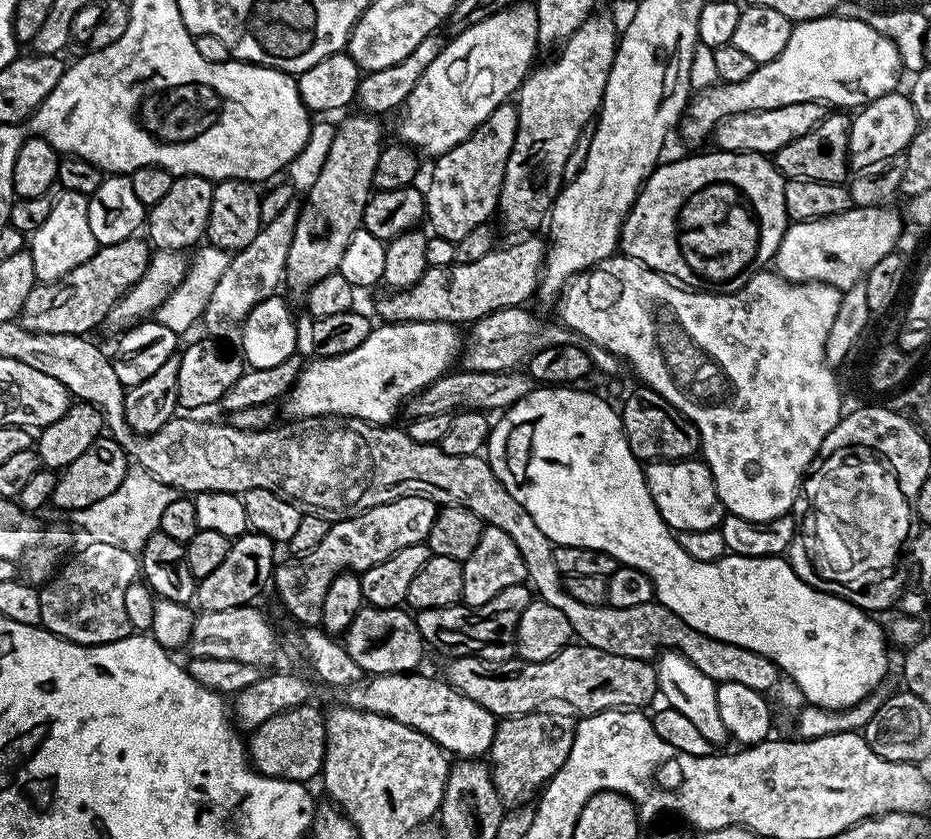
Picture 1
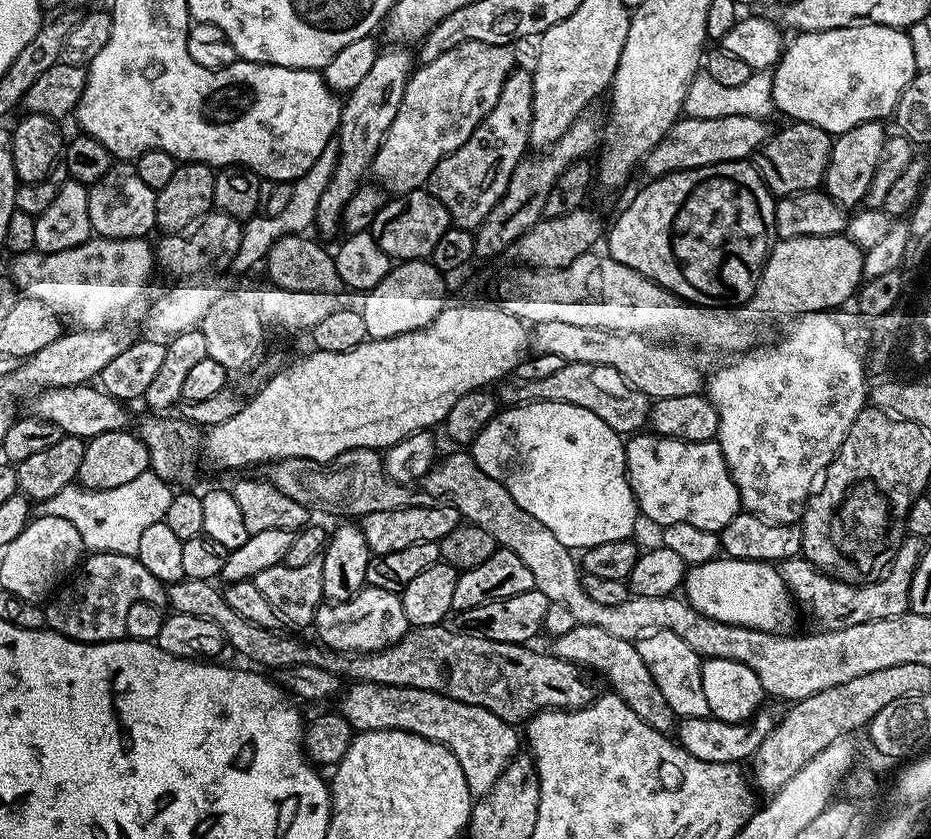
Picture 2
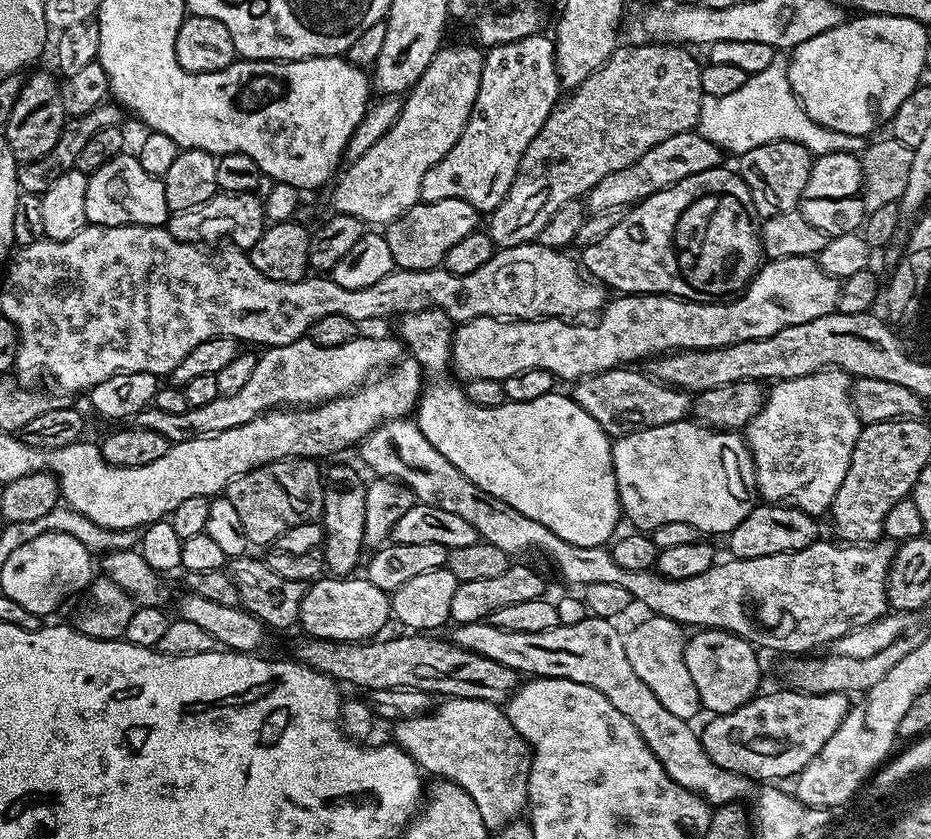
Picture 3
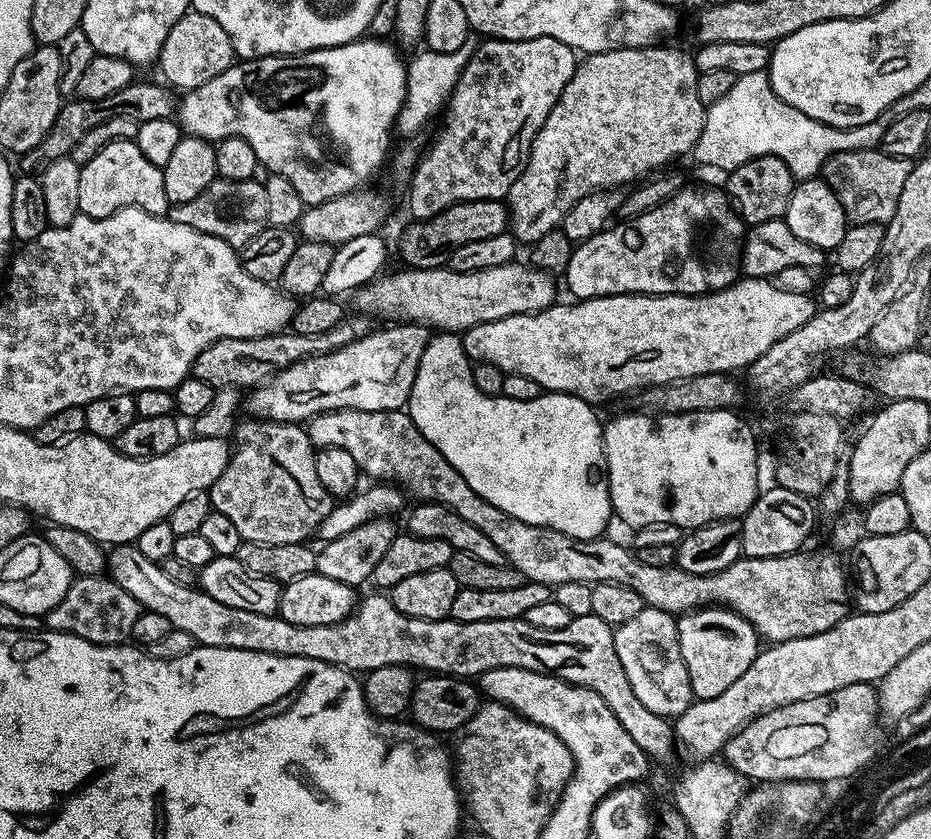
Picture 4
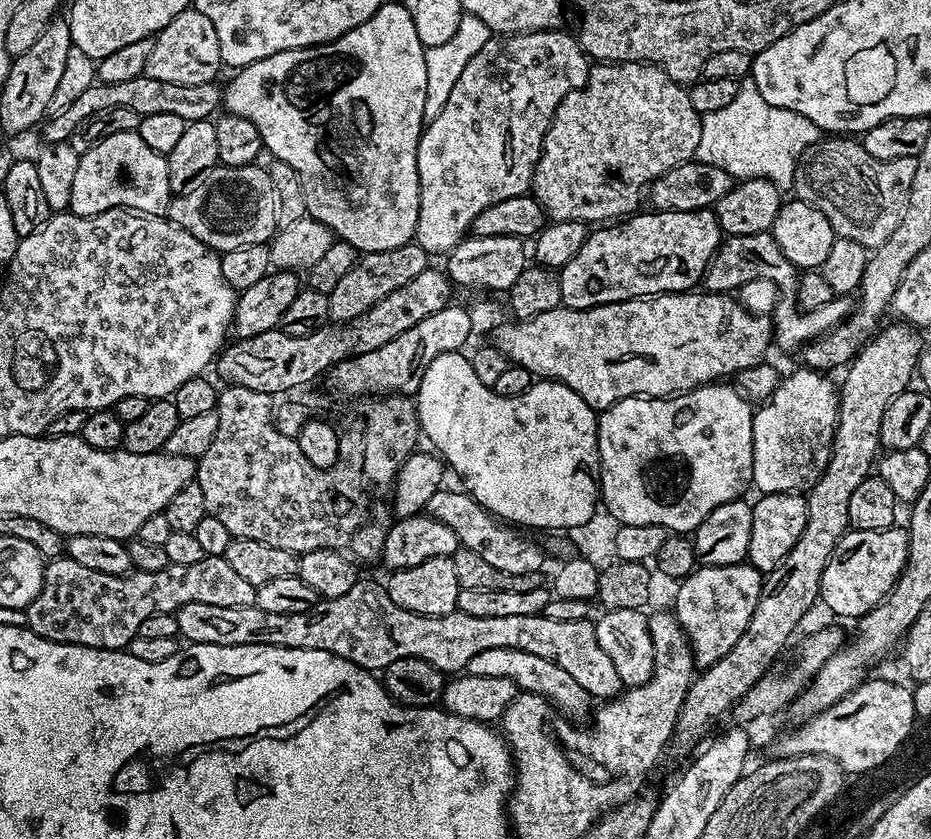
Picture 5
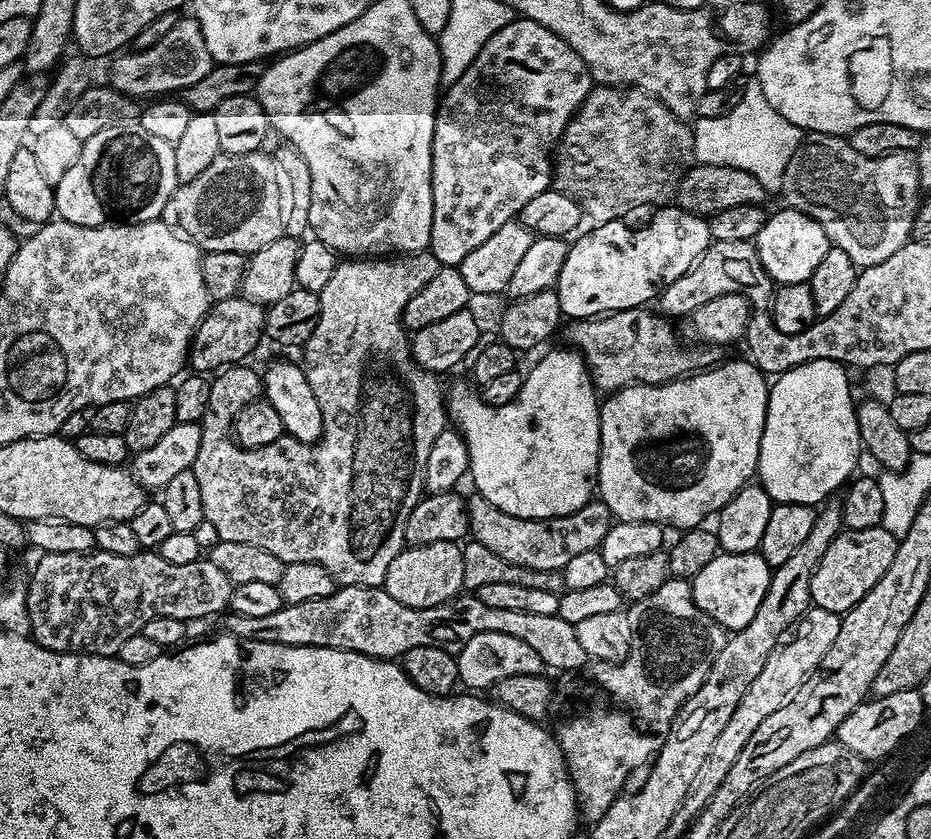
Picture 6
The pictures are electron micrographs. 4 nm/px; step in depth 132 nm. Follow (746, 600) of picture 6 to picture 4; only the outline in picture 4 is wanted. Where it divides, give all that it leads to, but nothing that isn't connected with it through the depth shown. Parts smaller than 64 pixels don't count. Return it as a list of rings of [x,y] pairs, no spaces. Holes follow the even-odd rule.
[[[709,606],[685,612],[677,619],[678,642],[682,650],[682,662],[686,662],[686,674],[690,674],[692,695],[697,700],[718,698],[736,679],[746,674],[750,662],[762,644],[754,626],[746,622],[730,608]]]

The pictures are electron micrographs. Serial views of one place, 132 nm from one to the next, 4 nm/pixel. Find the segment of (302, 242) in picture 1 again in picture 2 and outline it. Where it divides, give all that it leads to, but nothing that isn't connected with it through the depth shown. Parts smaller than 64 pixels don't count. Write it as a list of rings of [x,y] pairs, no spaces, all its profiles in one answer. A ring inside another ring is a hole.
[[[388,46],[388,49],[377,55],[374,66],[370,66],[366,78],[362,78],[359,86],[343,97],[340,110],[340,125],[336,128],[334,143],[336,145],[336,165],[334,174],[322,190],[322,198],[318,198],[315,231],[324,236],[332,236],[340,228],[342,210],[346,210],[346,202],[350,202],[355,192],[361,188],[363,178],[369,173],[372,160],[378,154],[386,134],[390,130],[390,122],[398,114],[398,106],[402,102],[404,87],[414,71],[414,56],[404,46]]]

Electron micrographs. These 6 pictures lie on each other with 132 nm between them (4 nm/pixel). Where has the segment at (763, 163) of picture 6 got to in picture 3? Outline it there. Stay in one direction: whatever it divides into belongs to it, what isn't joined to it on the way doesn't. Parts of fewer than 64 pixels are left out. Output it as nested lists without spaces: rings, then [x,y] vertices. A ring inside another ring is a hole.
[[[778,54],[773,58],[766,70],[751,73],[747,82],[739,90],[734,90],[734,94],[725,94],[722,98],[705,96],[700,107],[698,131],[725,153],[733,154],[754,150],[754,146],[762,146],[775,140],[798,142],[806,146],[806,150],[811,152],[813,157],[839,152],[860,154],[866,147],[865,137],[830,130],[814,122],[814,118],[806,114],[790,86],[788,56],[784,54]]]

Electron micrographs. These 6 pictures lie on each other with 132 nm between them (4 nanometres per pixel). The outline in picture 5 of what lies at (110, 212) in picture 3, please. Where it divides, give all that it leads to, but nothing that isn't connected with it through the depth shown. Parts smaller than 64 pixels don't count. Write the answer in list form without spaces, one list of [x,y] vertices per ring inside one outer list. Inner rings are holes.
[[[123,132],[110,134],[110,138],[102,138],[102,142],[80,153],[68,206],[75,216],[97,216],[111,208],[164,216],[172,197],[167,155],[150,150],[139,132]]]

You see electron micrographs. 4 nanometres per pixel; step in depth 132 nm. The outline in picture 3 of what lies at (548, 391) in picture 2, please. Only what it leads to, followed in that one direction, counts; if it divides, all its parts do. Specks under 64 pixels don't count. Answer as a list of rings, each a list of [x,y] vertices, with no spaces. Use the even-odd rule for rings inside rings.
[[[621,366],[598,370],[593,376],[582,376],[575,381],[570,395],[609,437],[634,434],[643,428],[670,426],[670,422],[689,419],[694,403],[693,393],[683,392],[657,380],[647,371],[635,372],[635,367]]]

